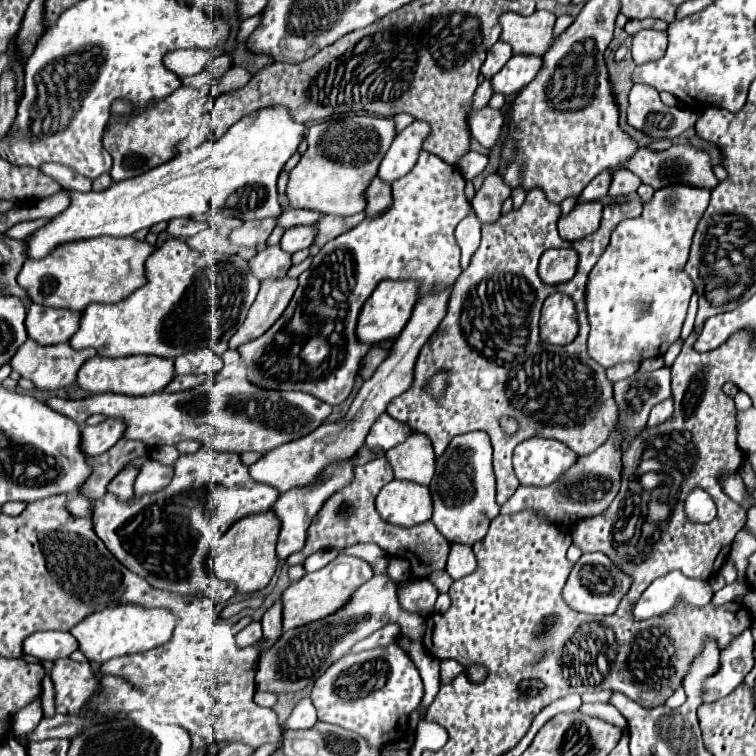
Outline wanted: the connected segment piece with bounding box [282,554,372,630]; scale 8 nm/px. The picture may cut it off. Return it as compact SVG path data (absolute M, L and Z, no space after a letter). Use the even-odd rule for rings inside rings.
M338 554L336 560L332 560L328 566L324 566L318 572L306 574L302 580L290 584L290 588L284 592L282 596L282 604L284 604L284 630L292 630L298 626L306 626L310 622L322 620L338 610L342 610L352 594L364 584L368 582L372 576L370 566L354 556L348 554Z

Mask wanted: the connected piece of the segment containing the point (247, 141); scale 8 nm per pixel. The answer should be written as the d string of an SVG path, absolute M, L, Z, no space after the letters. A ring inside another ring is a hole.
M262 108L244 116L220 140L204 142L136 178L114 182L104 192L70 192L72 204L26 240L28 258L42 258L64 242L104 234L116 238L132 236L162 220L182 216L188 218L222 210L224 216L244 222L280 216L282 208L278 204L276 180L290 156L298 152L304 134L306 126L298 124L288 108Z

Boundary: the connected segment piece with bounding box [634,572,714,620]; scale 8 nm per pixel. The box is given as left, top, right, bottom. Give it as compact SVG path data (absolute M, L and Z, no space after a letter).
M670 572L658 580L654 580L644 594L640 596L638 604L634 606L634 618L646 620L668 612L678 600L694 606L704 606L712 600L714 592L708 582L690 580L682 576L682 572Z

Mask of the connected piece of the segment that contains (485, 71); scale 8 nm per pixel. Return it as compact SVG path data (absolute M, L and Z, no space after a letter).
M496 42L490 50L488 50L488 58L482 66L482 76L484 78L492 78L496 72L500 72L504 68L504 64L512 58L512 48L506 42Z

